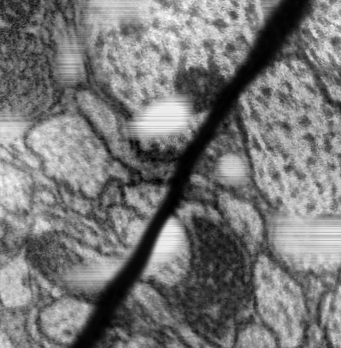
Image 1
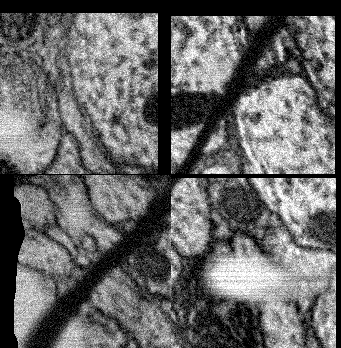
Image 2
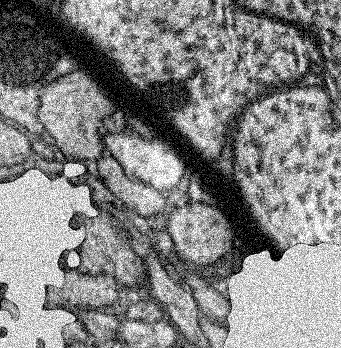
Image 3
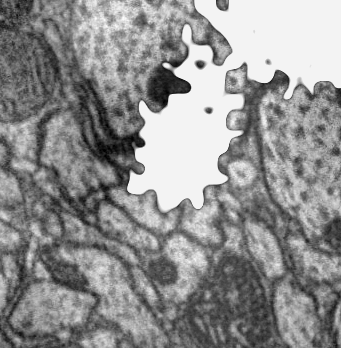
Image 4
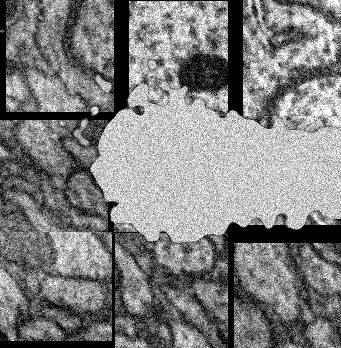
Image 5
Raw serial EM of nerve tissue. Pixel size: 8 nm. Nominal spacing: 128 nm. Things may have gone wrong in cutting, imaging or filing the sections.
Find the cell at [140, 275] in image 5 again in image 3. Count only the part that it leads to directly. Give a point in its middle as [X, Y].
[186, 316]

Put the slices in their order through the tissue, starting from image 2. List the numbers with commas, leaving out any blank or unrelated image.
2, 4, 1, 3, 5

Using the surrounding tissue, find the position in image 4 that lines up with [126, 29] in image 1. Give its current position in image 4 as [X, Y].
[115, 23]

